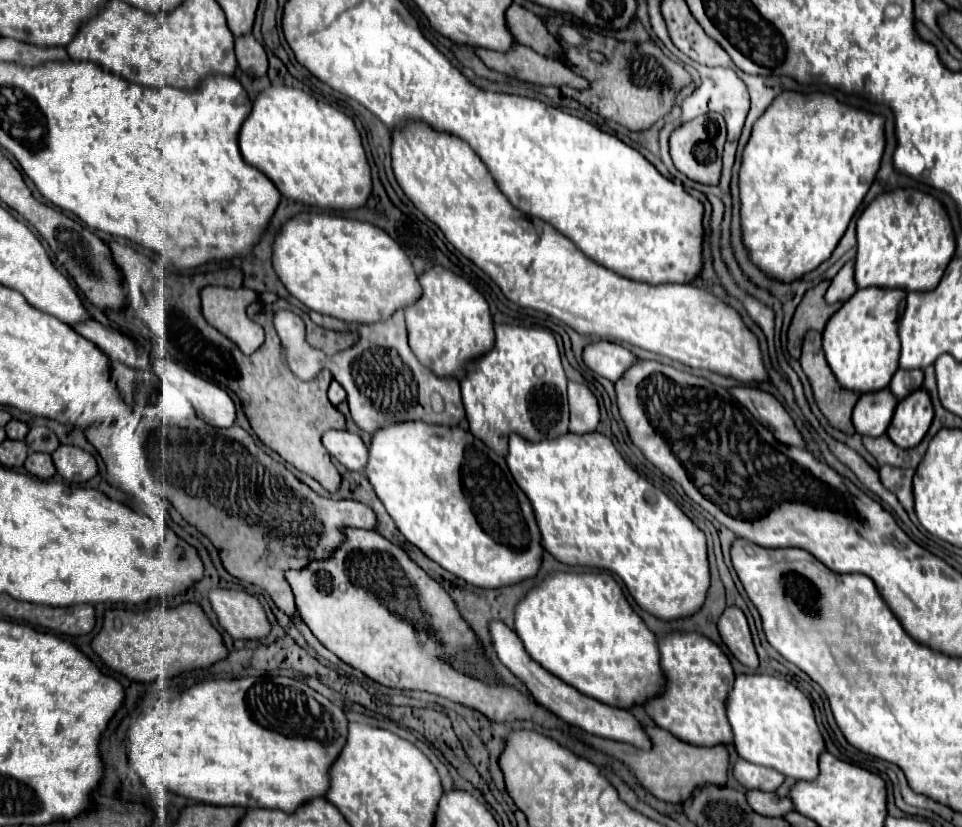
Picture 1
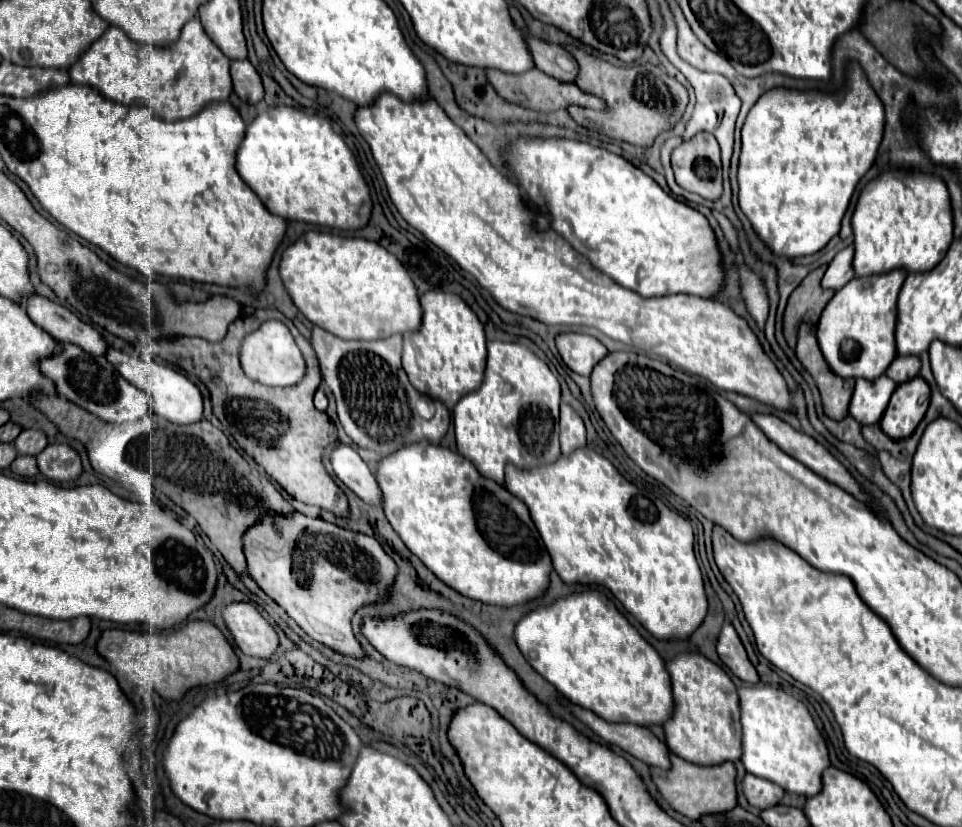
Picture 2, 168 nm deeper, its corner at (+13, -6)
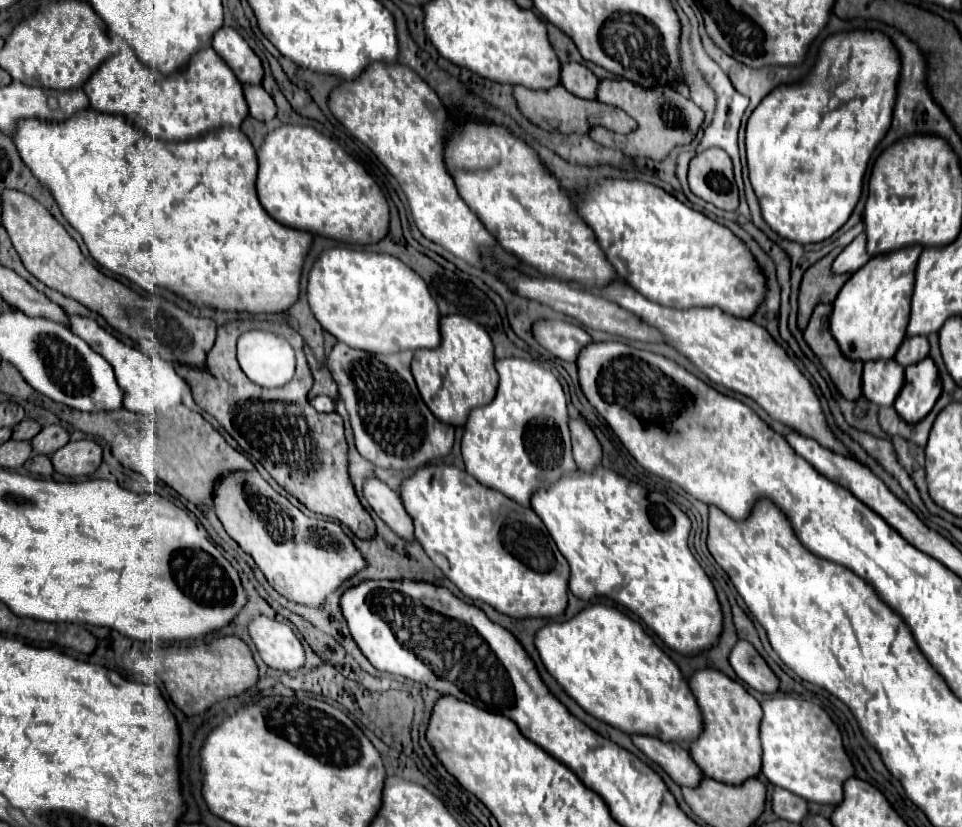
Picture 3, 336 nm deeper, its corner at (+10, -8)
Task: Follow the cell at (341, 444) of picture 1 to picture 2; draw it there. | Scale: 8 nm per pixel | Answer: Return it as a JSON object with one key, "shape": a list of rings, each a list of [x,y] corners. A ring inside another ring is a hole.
{"shape":[[[339,444],[331,452],[331,466],[337,474],[337,478],[353,490],[361,500],[381,506],[381,492],[377,488],[375,476],[369,470],[369,466],[361,460],[361,456],[355,452],[349,444]]]}

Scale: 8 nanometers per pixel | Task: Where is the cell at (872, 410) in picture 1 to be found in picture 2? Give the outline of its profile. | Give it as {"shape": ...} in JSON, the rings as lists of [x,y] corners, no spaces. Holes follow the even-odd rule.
{"shape":[[[885,374],[879,380],[857,380],[855,392],[849,404],[849,416],[855,418],[861,426],[877,424],[889,404],[889,398],[895,390],[893,380]]]}

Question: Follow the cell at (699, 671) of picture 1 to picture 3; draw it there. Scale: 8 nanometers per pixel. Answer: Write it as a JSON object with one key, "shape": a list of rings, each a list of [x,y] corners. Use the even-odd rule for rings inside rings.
{"shape":[[[710,668],[696,672],[690,678],[690,686],[704,716],[704,730],[690,748],[696,764],[708,778],[720,782],[744,782],[746,778],[754,778],[762,768],[762,748],[758,742],[758,726],[762,722],[760,702],[748,694],[742,684]]]}

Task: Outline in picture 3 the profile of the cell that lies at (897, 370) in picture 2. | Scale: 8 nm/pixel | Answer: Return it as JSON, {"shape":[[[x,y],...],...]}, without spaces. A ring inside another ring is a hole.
{"shape":[[[906,338],[902,342],[902,346],[898,348],[896,352],[896,360],[902,364],[902,366],[910,366],[910,364],[916,364],[920,362],[922,358],[926,358],[930,352],[930,344],[928,344],[928,338]]]}

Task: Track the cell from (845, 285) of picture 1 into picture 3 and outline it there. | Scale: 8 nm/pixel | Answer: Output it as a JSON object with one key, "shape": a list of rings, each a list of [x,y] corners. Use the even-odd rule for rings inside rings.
{"shape":[[[864,232],[860,236],[856,236],[834,260],[832,270],[836,274],[844,274],[844,272],[856,272],[858,268],[862,268],[866,262],[870,260],[870,256],[866,254],[866,236]]]}

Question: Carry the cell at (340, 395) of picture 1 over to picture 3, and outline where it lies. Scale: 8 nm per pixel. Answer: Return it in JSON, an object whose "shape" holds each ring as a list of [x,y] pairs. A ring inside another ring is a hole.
{"shape":[[[316,396],[316,398],[312,398],[312,400],[310,400],[310,404],[316,408],[316,412],[322,414],[328,414],[336,410],[336,406],[334,406],[334,400],[332,400],[330,396]]]}

